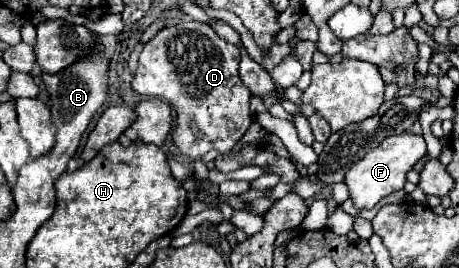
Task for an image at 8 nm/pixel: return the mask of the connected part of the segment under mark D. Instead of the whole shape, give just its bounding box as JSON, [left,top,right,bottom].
[132,17,300,181]

